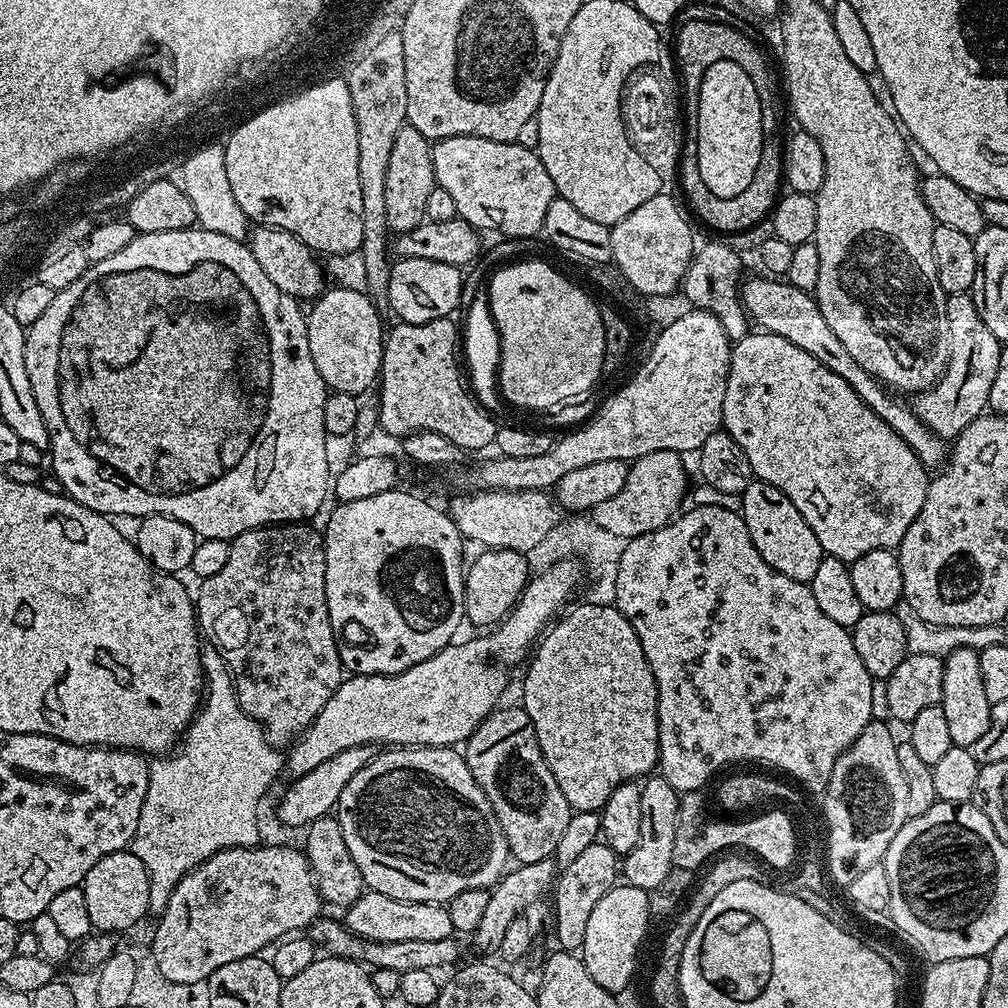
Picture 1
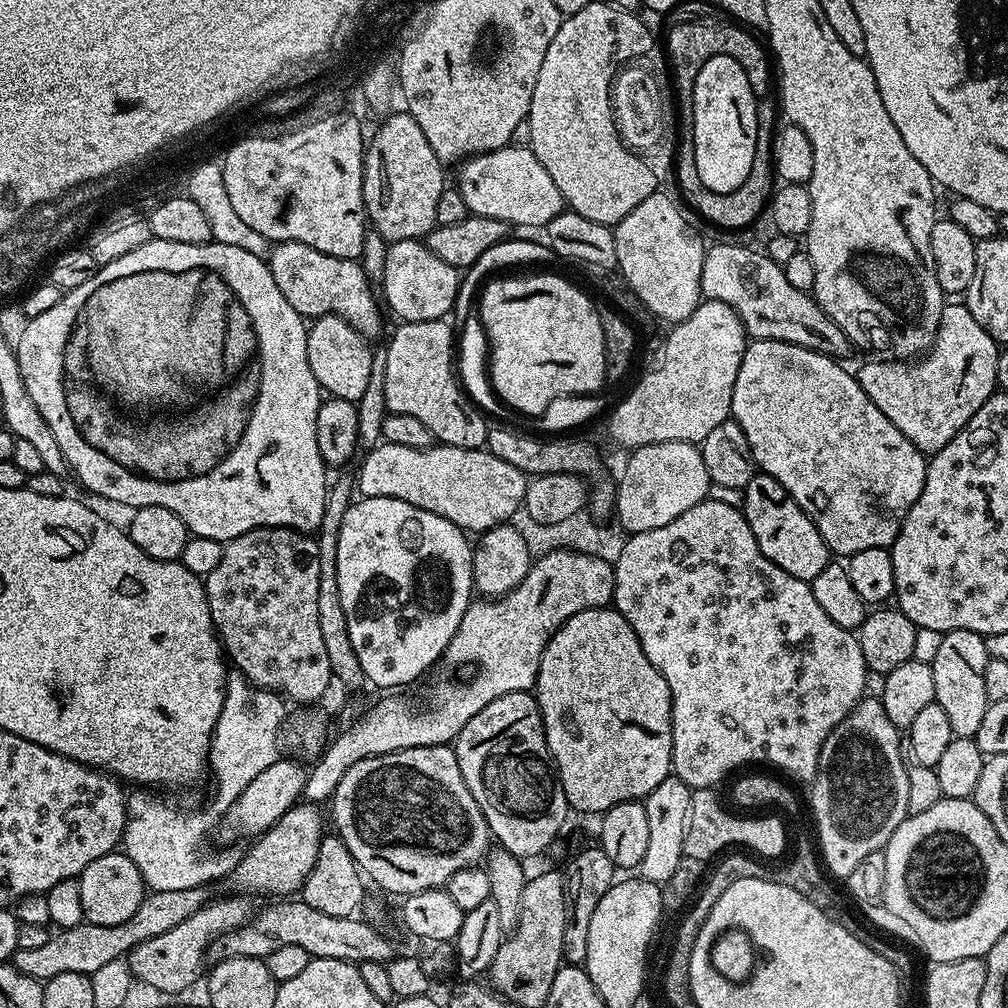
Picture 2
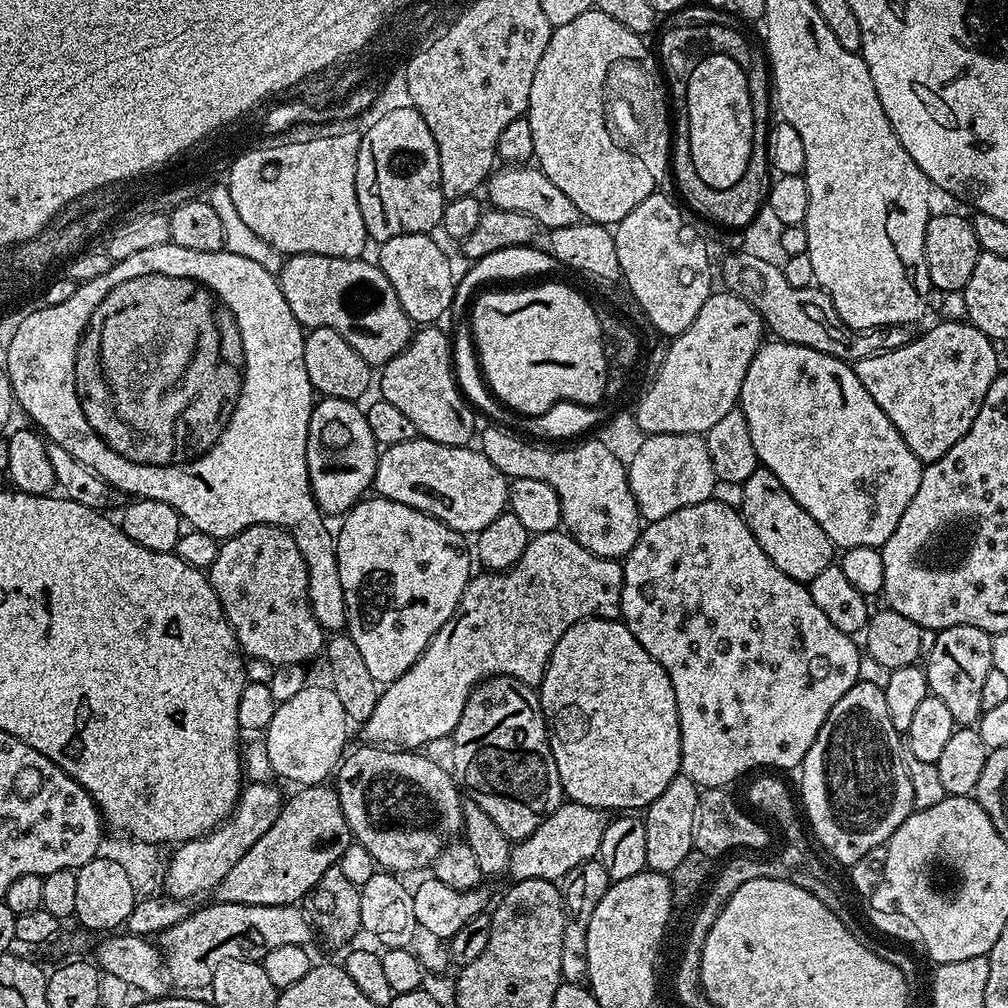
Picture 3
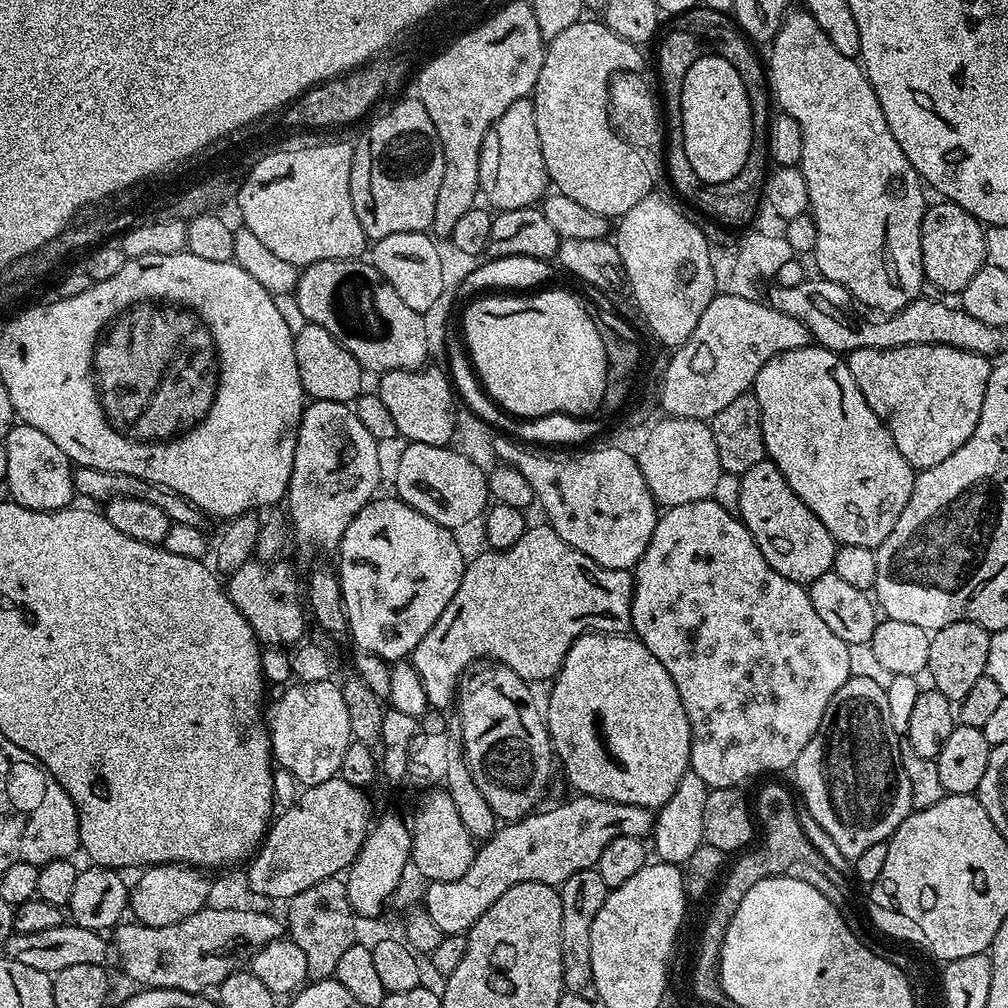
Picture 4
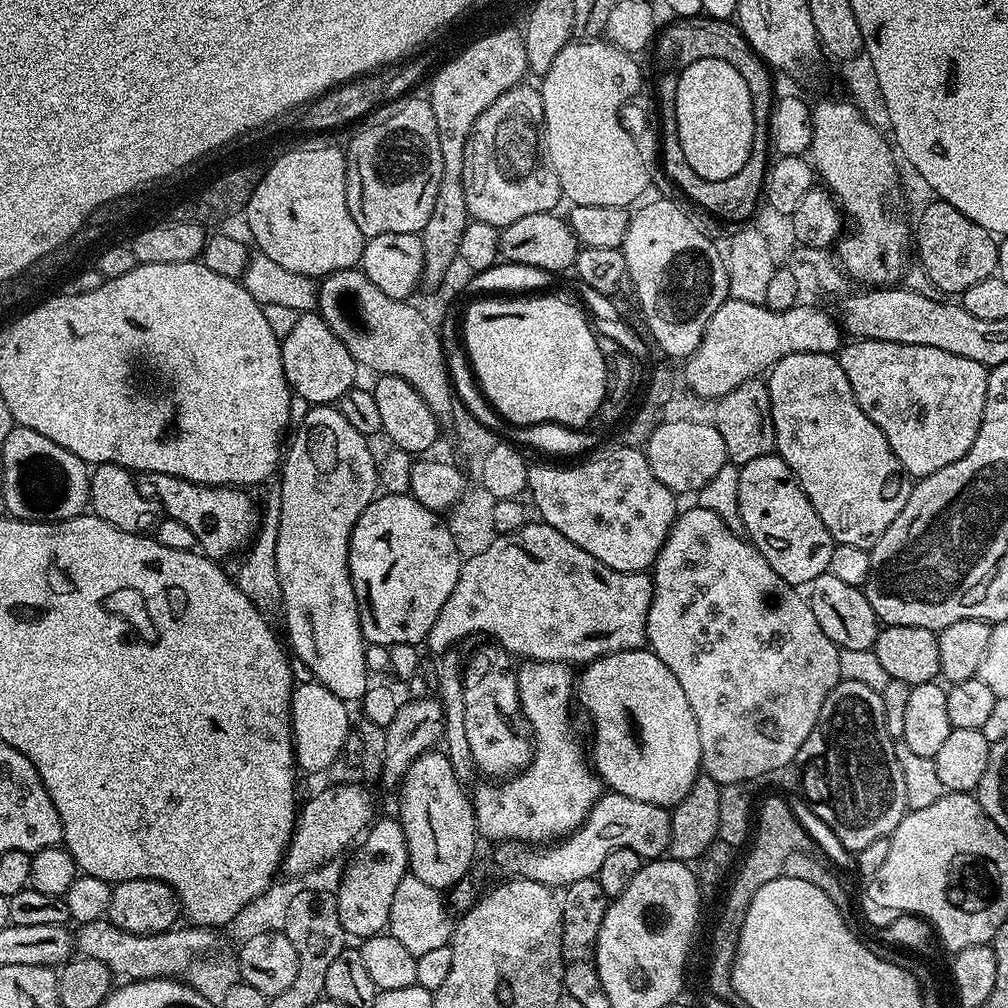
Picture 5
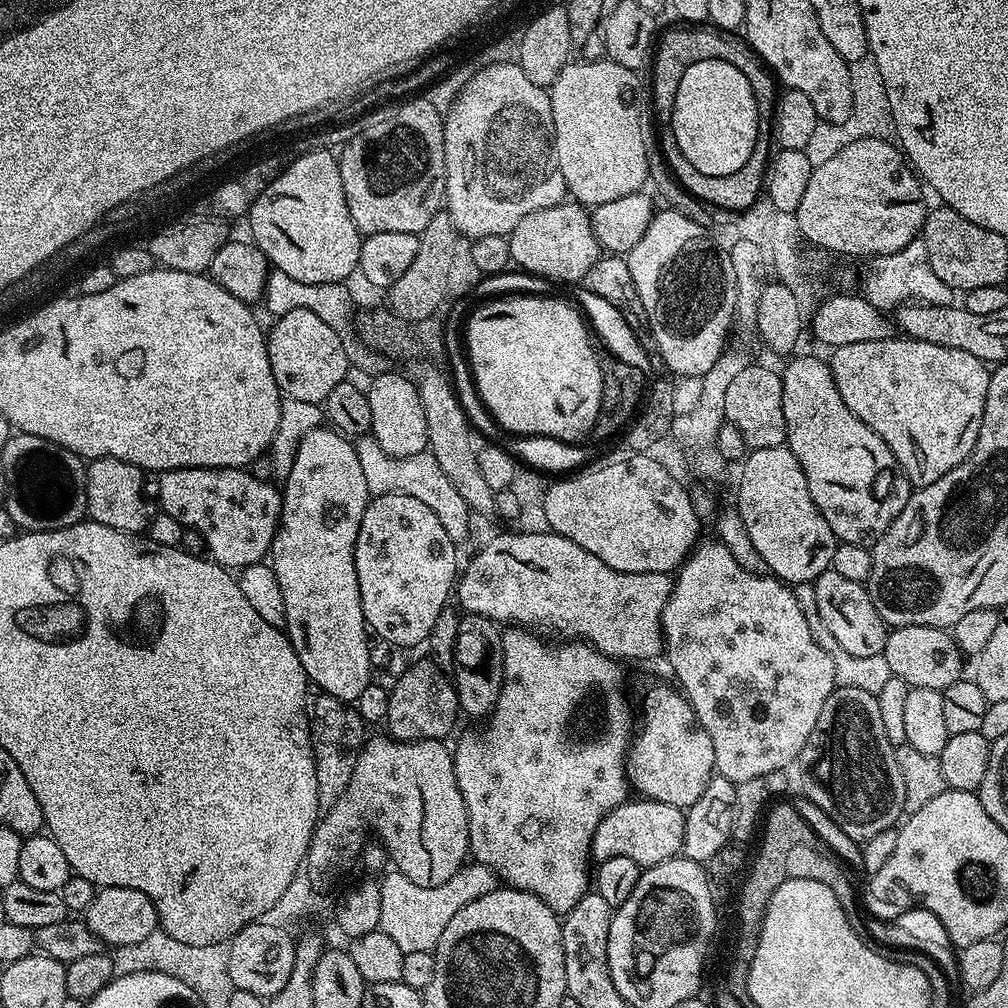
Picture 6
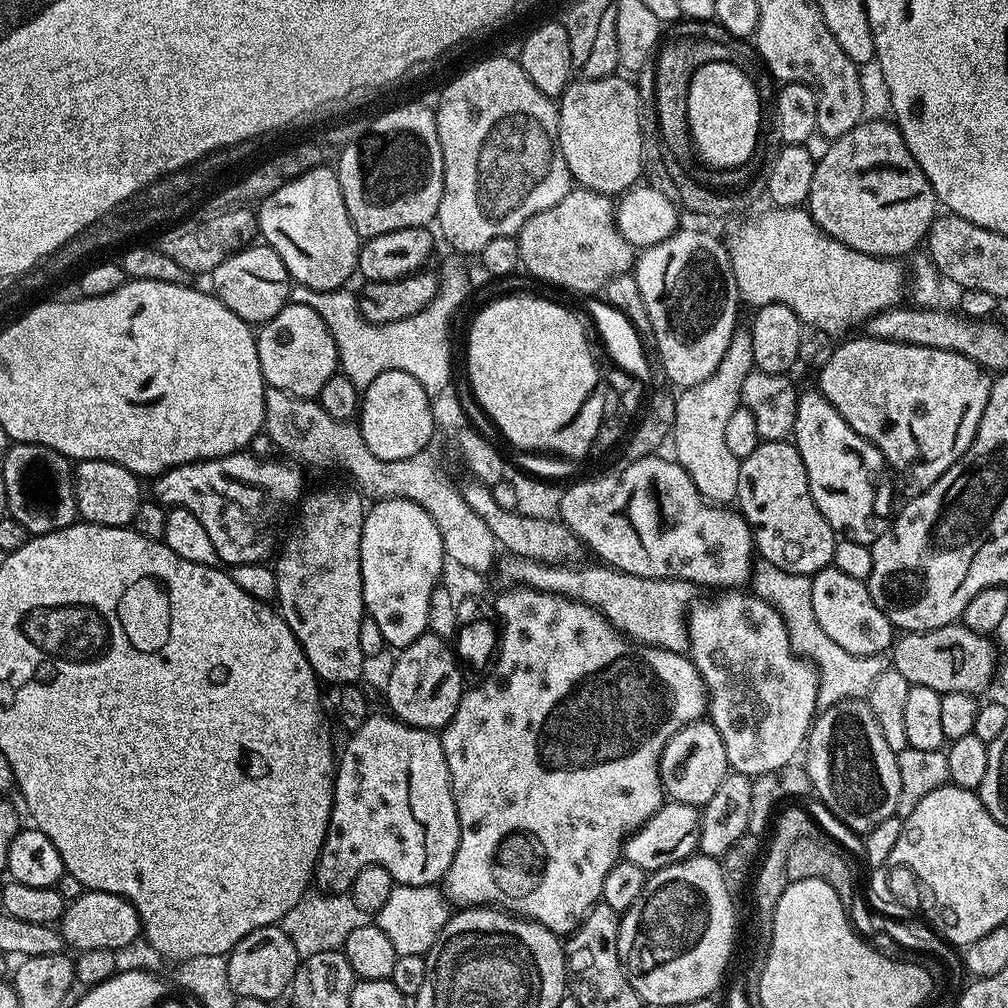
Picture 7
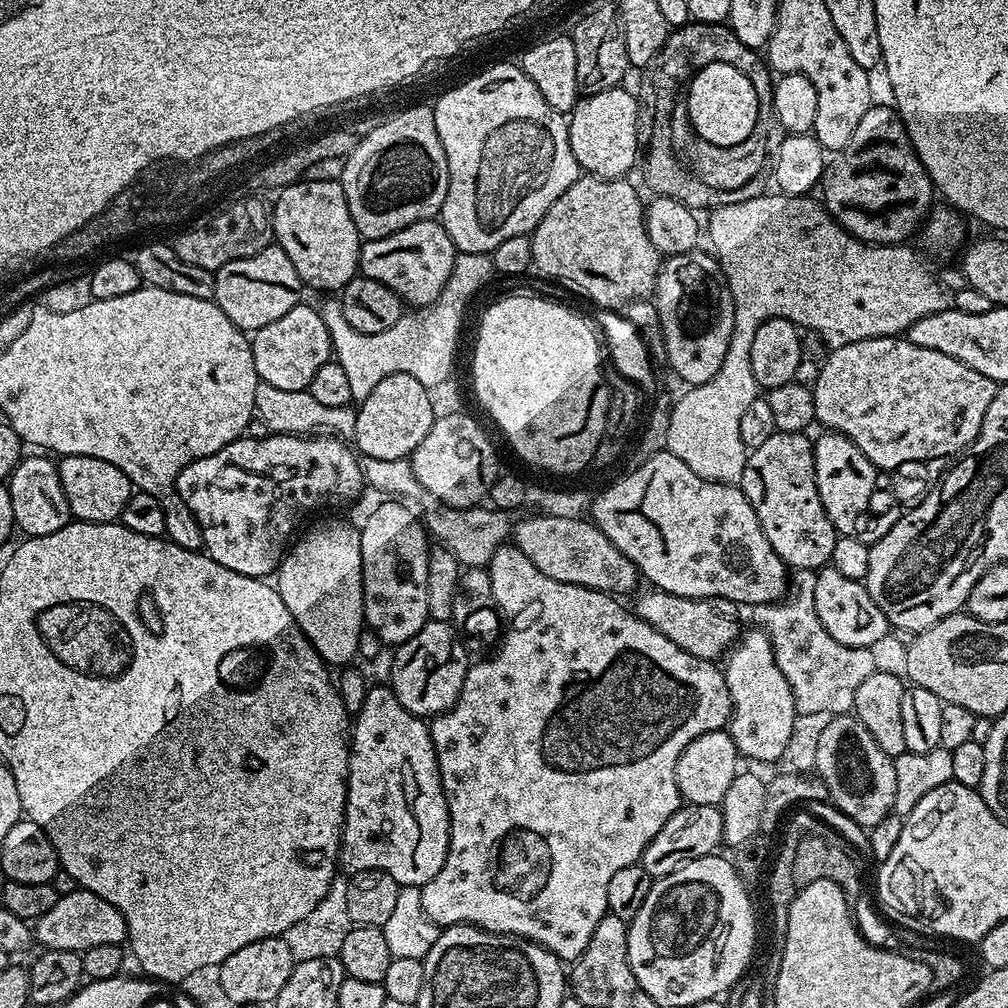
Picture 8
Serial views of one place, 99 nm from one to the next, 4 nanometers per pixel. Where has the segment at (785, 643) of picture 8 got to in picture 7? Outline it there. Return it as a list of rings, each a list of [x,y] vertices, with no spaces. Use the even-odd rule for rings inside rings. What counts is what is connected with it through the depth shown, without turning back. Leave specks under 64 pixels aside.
[[[757,559],[752,567],[750,588],[753,595],[772,604],[786,622],[787,634],[790,636],[791,648],[796,655],[808,660],[819,674],[817,709],[824,711],[844,700],[867,699],[874,682],[888,667],[885,655],[850,654],[827,637],[826,632],[815,617],[813,606],[812,579],[806,575],[790,574],[772,562]]]

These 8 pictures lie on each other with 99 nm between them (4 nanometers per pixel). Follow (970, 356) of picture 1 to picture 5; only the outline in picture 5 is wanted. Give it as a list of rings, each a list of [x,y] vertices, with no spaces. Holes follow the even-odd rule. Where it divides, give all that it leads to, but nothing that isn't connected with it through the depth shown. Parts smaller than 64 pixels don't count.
[[[859,338],[848,343],[841,347],[838,359],[850,382],[850,390],[854,390],[854,398],[858,402],[858,406],[862,406],[866,418],[870,418],[870,422],[874,422],[874,426],[878,426],[878,430],[882,430],[882,434],[886,434],[886,442],[890,442],[890,450],[894,450],[898,462],[902,462],[902,466],[909,476],[923,478],[934,474],[938,470],[942,470],[942,466],[950,466],[950,462],[958,462],[958,458],[962,458],[966,454],[966,450],[970,450],[970,446],[978,434],[978,426],[982,422],[982,410],[986,406],[989,369],[985,368],[983,364],[973,362],[971,358],[962,358],[962,354],[950,354],[950,350],[938,350],[938,346],[910,346],[898,342],[861,340]]]

